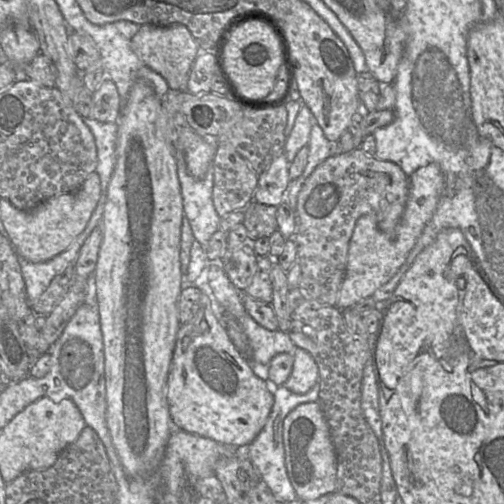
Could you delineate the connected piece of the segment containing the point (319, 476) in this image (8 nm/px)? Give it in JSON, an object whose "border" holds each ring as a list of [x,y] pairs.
{"border":[[[319,401],[298,405],[283,423],[285,465],[289,480],[301,501],[336,492],[337,453]]]}

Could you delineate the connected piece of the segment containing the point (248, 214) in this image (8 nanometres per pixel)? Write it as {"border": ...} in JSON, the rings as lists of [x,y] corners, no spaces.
{"border":[[[251,201],[244,211],[243,224],[247,230],[250,243],[261,237],[270,237],[276,230],[277,207]]]}

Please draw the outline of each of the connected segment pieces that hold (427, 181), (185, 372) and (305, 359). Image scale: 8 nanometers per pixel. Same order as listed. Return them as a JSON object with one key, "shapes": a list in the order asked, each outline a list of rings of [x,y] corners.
{"shapes":[[[[430,163],[416,170],[409,177],[409,193],[406,207],[393,233],[385,233],[380,230],[374,216],[363,215],[357,220],[349,243],[345,277],[339,291],[336,307],[339,309],[351,309],[362,299],[372,297],[377,289],[386,284],[397,273],[399,268],[406,262],[410,251],[415,246],[425,226],[432,219],[443,189],[444,176],[440,166],[437,163]]],[[[204,282],[197,314],[190,322],[180,325],[177,332],[166,398],[174,428],[233,446],[252,443],[266,424],[274,404],[274,395],[266,381],[255,373],[251,362],[230,340],[221,321],[221,309],[215,304]]],[[[296,347],[293,353],[294,363],[292,372],[283,384],[290,391],[297,394],[309,392],[319,380],[319,368],[312,357],[306,350]]]]}

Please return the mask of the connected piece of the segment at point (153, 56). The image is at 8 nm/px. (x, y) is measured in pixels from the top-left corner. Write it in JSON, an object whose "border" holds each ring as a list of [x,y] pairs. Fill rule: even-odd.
{"border":[[[182,24],[142,25],[131,40],[131,49],[146,66],[167,81],[169,89],[186,91],[191,67],[200,53],[197,42],[186,26]]]}

